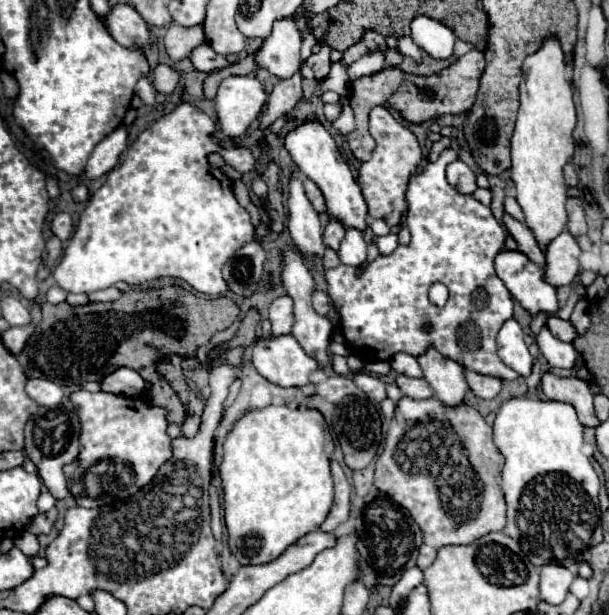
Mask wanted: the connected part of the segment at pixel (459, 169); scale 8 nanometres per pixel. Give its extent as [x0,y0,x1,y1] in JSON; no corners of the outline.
[447,159,477,195]

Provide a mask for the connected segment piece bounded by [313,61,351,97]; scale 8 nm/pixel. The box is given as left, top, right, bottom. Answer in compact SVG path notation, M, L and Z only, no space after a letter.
M341 61L333 63L331 69L329 69L329 75L317 81L317 87L315 87L313 95L321 97L325 91L337 91L339 95L345 95L345 97L349 95L349 91L351 91L351 79L347 75L347 67Z

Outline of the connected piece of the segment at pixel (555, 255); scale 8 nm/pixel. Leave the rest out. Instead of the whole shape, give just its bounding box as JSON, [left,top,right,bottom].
[543,233,581,285]

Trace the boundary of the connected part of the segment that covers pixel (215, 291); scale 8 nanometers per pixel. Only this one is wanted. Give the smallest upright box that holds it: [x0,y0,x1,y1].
[53,101,255,295]

